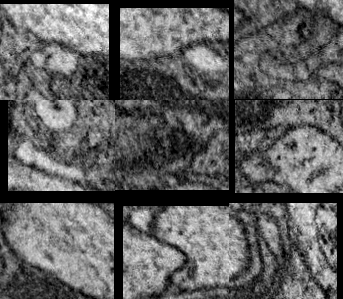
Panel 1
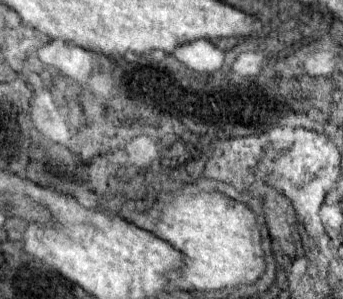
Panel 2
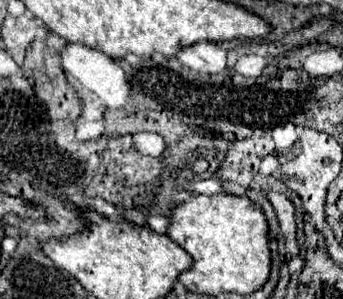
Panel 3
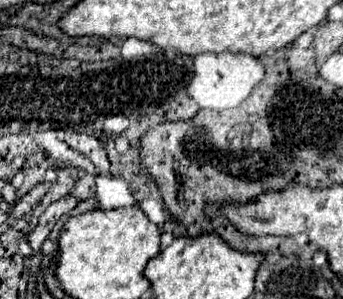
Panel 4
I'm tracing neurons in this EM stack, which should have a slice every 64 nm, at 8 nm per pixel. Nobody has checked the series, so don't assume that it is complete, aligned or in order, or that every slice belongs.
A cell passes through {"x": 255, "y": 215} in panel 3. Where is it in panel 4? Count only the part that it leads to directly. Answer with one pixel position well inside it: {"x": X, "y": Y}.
{"x": 104, "y": 252}

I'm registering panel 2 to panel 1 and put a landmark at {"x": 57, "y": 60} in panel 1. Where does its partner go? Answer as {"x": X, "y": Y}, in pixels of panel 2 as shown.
{"x": 64, "y": 56}

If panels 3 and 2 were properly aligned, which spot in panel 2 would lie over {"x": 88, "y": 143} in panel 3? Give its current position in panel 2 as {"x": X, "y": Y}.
{"x": 91, "y": 145}

